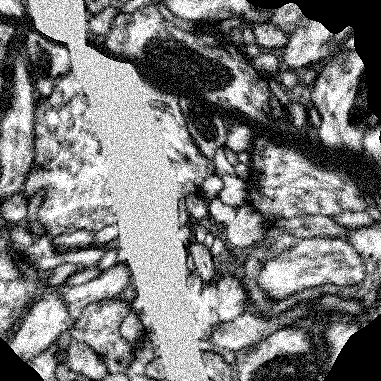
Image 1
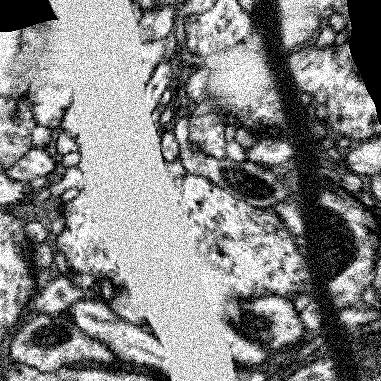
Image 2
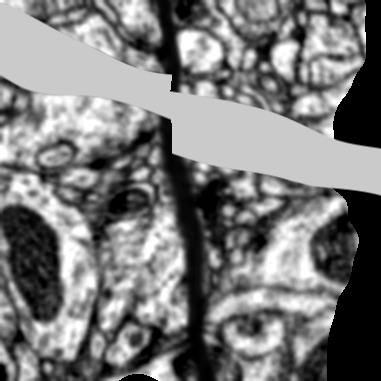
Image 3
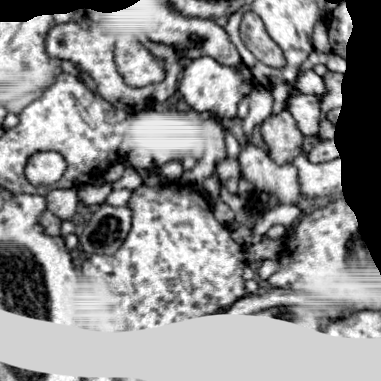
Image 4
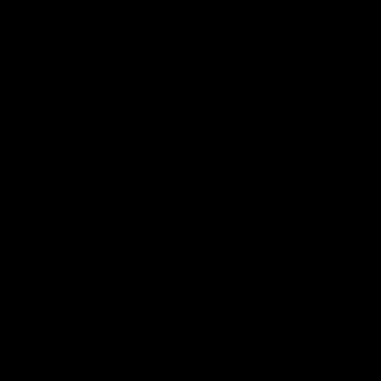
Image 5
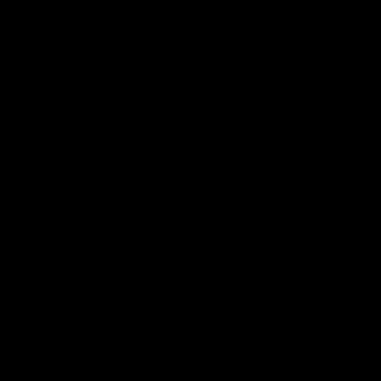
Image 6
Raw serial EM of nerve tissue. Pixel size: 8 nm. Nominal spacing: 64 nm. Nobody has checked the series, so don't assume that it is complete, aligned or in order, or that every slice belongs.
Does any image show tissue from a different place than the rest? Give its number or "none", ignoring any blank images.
none

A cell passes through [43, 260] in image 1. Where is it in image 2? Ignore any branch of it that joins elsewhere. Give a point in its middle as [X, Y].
[36, 234]

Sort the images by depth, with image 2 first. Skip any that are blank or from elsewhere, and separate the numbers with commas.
2, 1, 4, 3

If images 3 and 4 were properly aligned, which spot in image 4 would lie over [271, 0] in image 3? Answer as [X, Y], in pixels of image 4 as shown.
[281, 46]

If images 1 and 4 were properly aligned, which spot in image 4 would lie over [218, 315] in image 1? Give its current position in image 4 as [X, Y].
[218, 65]

